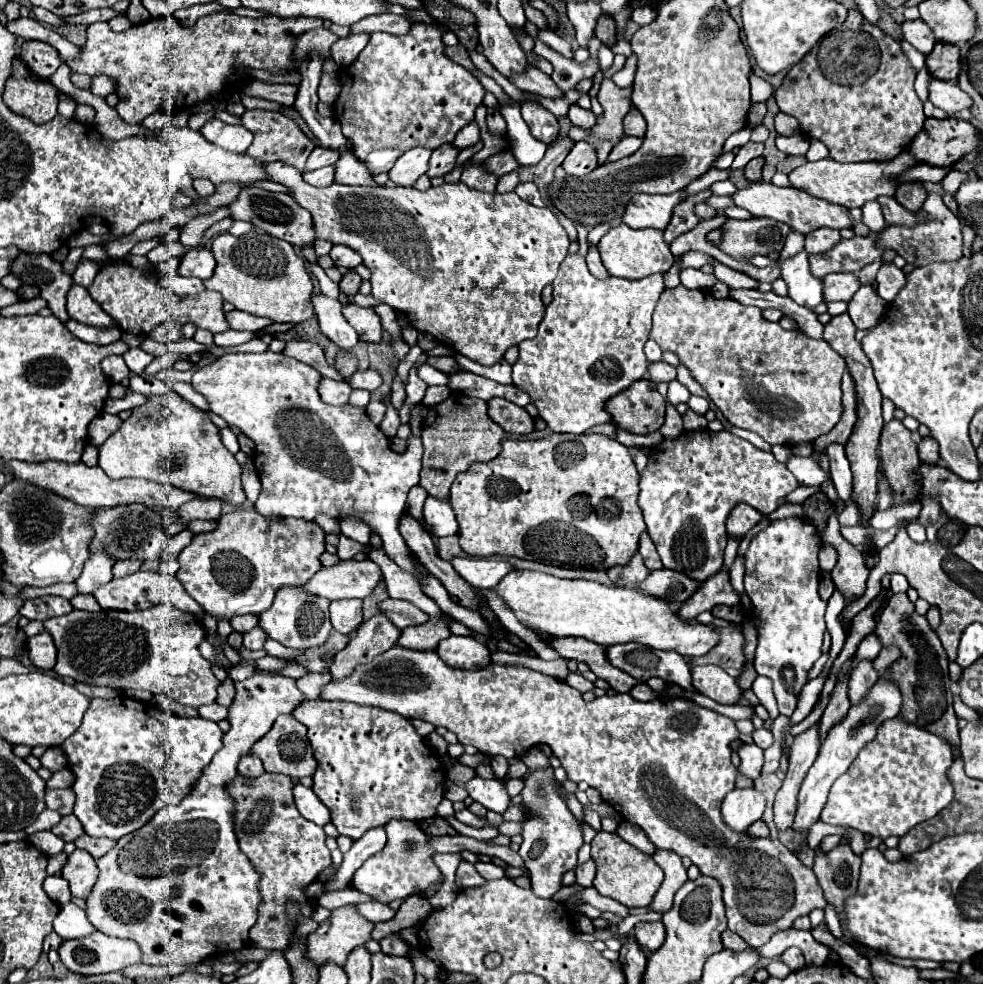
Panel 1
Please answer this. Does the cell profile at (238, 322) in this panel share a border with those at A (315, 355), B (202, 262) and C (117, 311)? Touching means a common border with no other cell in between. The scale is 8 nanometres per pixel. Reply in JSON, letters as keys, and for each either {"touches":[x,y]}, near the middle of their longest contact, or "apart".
{"A":"apart","B":"apart","C":{"touches":[227,320]}}

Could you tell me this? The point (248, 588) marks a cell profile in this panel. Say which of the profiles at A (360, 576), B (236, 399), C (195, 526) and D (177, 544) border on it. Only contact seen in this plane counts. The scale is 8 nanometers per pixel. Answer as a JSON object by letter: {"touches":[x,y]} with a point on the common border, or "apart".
{"A":{"touches":[313,576]},"B":{"touches":[280,518]},"C":{"touches":[208,532]},"D":{"touches":[186,546]}}

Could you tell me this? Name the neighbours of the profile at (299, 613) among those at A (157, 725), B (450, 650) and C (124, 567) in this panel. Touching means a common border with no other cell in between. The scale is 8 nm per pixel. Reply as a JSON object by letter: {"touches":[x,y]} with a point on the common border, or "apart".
{"A":"apart","B":"apart","C":"apart"}

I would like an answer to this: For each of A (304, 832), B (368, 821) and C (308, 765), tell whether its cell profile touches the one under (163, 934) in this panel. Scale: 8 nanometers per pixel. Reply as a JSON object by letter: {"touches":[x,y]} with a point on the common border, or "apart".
{"A":{"touches":[245,857]},"B":{"touches":[298,705]},"C":{"touches":[270,729]}}

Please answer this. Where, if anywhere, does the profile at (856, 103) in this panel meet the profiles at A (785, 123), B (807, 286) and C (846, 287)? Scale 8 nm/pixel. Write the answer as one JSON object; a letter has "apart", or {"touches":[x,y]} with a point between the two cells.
{"A":{"touches":[793,117]},"B":"apart","C":"apart"}

